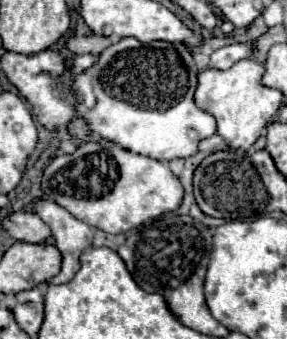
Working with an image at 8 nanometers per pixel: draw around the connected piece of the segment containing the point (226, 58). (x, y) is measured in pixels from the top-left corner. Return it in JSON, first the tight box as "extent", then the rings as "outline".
{"extent":[210,40,254,70],"outline":[[[254,40],[236,42],[236,44],[230,44],[230,46],[224,46],[224,48],[216,50],[210,56],[210,66],[218,68],[218,70],[226,70],[242,58],[252,58],[252,52],[254,52]]]}

